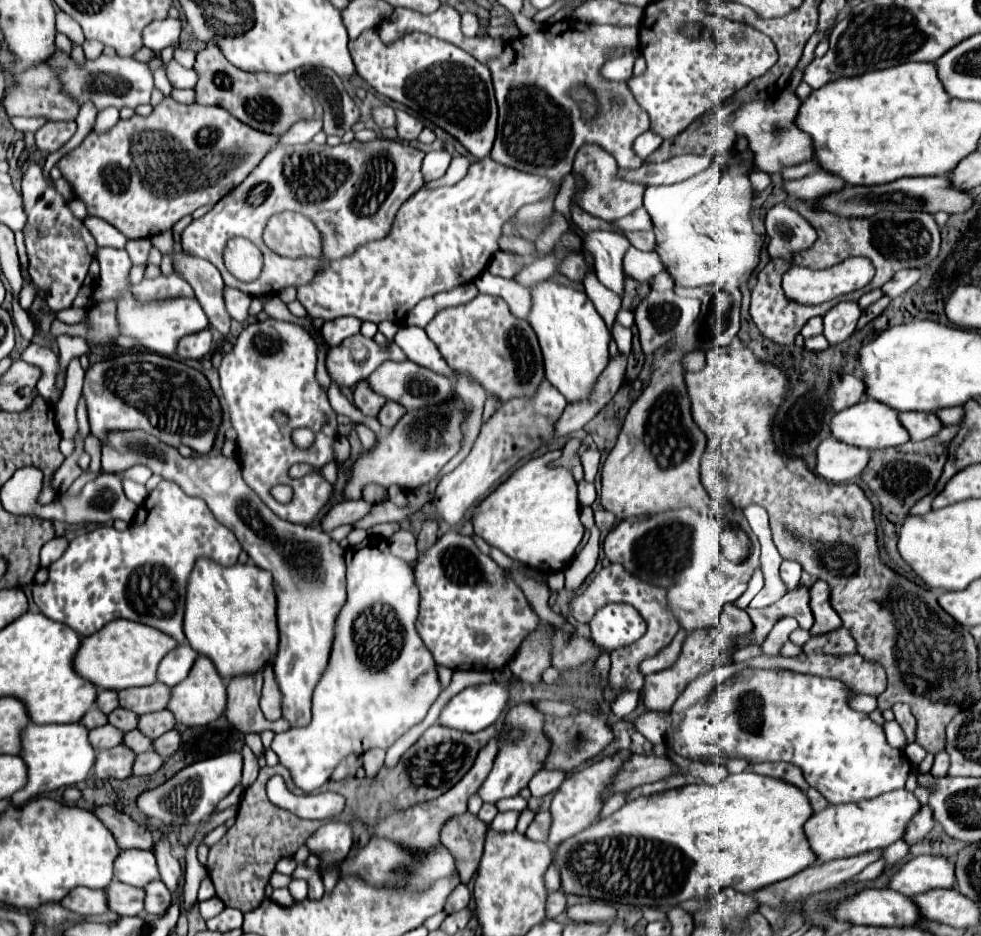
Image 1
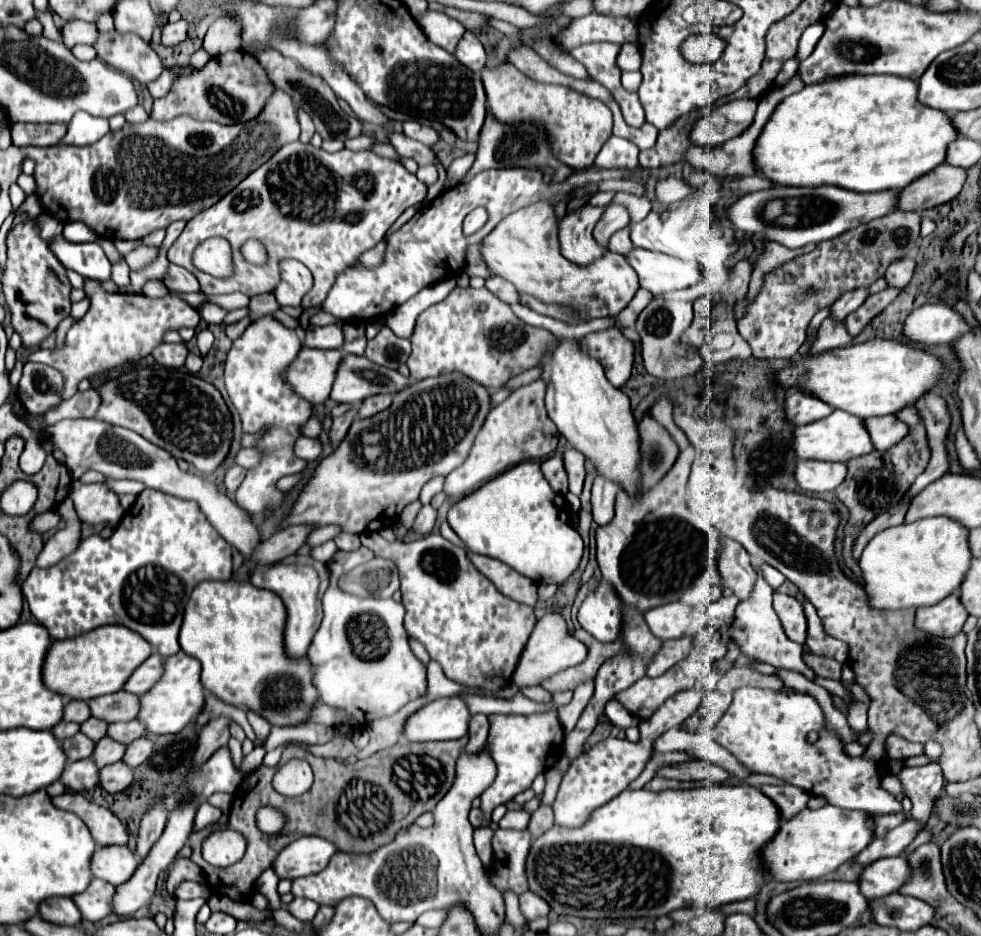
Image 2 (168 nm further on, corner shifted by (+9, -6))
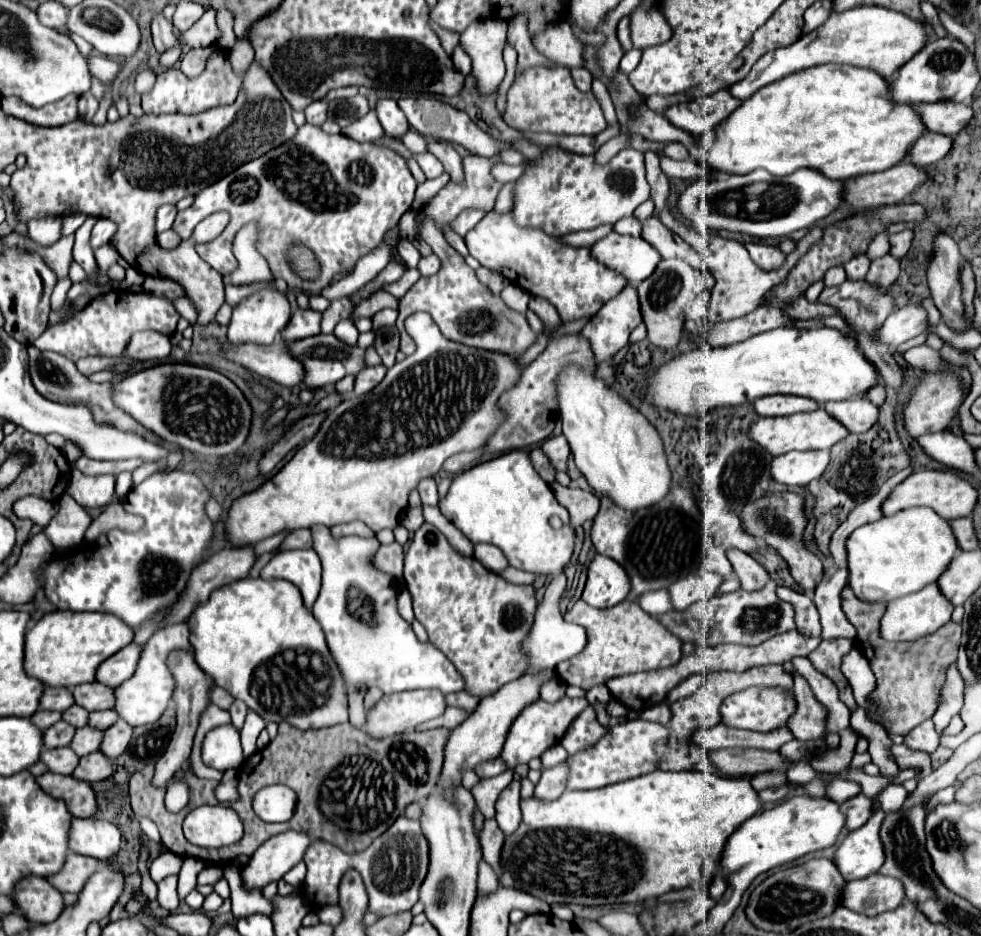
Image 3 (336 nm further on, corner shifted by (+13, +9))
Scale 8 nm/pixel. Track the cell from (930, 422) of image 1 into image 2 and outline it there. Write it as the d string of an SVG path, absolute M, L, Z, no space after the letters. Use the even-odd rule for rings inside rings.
M893 415L865 419L863 423L865 423L865 429L869 431L869 437L877 451L887 451L895 443L899 443L901 437L905 437L905 431L909 431L909 427L901 421L897 421Z

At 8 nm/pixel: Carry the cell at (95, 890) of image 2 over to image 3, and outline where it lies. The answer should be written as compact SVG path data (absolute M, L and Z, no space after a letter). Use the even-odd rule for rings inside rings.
M69 854L67 862L63 866L61 872L57 872L55 876L49 876L47 880L59 888L61 892L73 892L79 894L81 888L85 886L85 880L89 880L89 876L93 872L97 872L99 868L99 860L89 858L89 856L81 856L81 854Z

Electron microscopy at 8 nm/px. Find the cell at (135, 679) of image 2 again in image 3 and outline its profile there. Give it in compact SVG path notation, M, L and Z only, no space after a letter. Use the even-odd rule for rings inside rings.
M139 644L125 646L121 652L117 652L115 656L111 656L101 664L101 668L97 670L97 682L117 688L119 684L123 684L133 676L139 656L141 656Z

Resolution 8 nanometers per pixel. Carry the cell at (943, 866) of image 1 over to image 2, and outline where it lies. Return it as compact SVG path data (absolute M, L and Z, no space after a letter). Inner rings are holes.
M883 857L869 863L859 877L859 891L867 899L889 895L909 879L909 867L905 857Z

